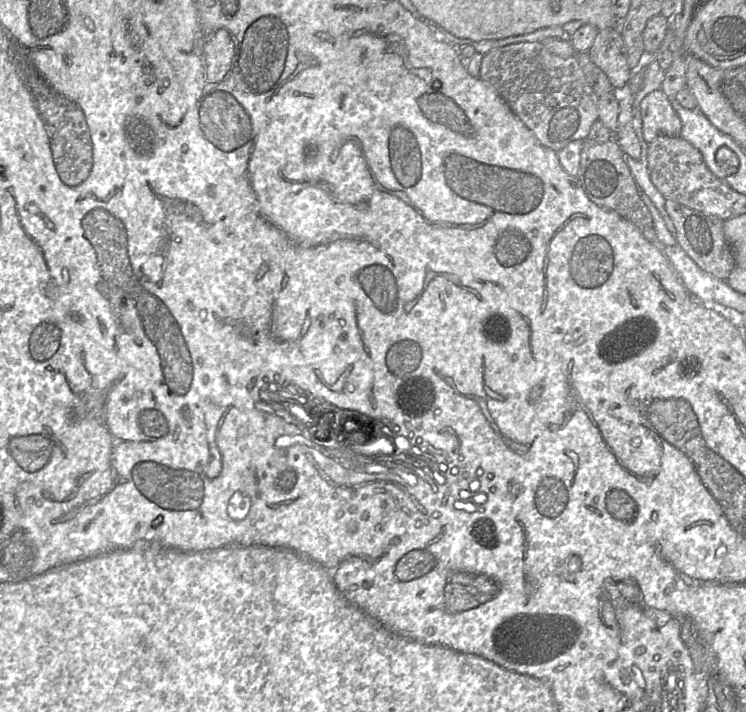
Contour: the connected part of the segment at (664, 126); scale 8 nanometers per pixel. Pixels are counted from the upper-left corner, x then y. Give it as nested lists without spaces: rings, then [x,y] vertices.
[[[661,88],[650,92],[641,101],[640,111],[643,136],[648,144],[659,136],[680,136],[681,120]]]

